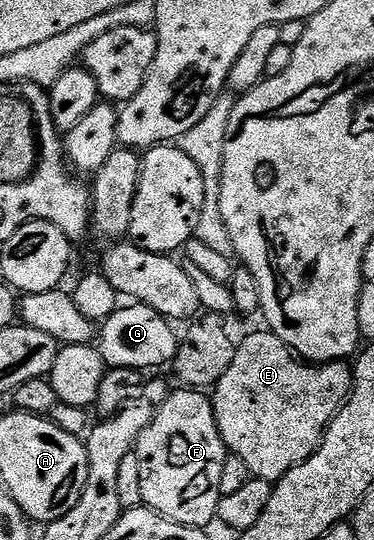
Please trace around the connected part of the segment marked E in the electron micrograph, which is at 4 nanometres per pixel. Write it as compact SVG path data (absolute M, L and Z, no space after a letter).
M262 329L240 342L225 375L213 387L215 420L228 452L239 455L257 479L278 481L297 465L305 462L319 448L323 435L339 408L351 393L353 371L346 362L312 365L286 347L270 330Z

